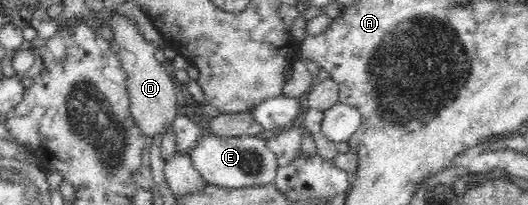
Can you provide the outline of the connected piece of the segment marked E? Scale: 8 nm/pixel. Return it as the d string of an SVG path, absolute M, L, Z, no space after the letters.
M206 132L190 151L193 167L207 184L239 189L274 183L278 167L277 154L269 149L264 139L257 136L217 137Z

